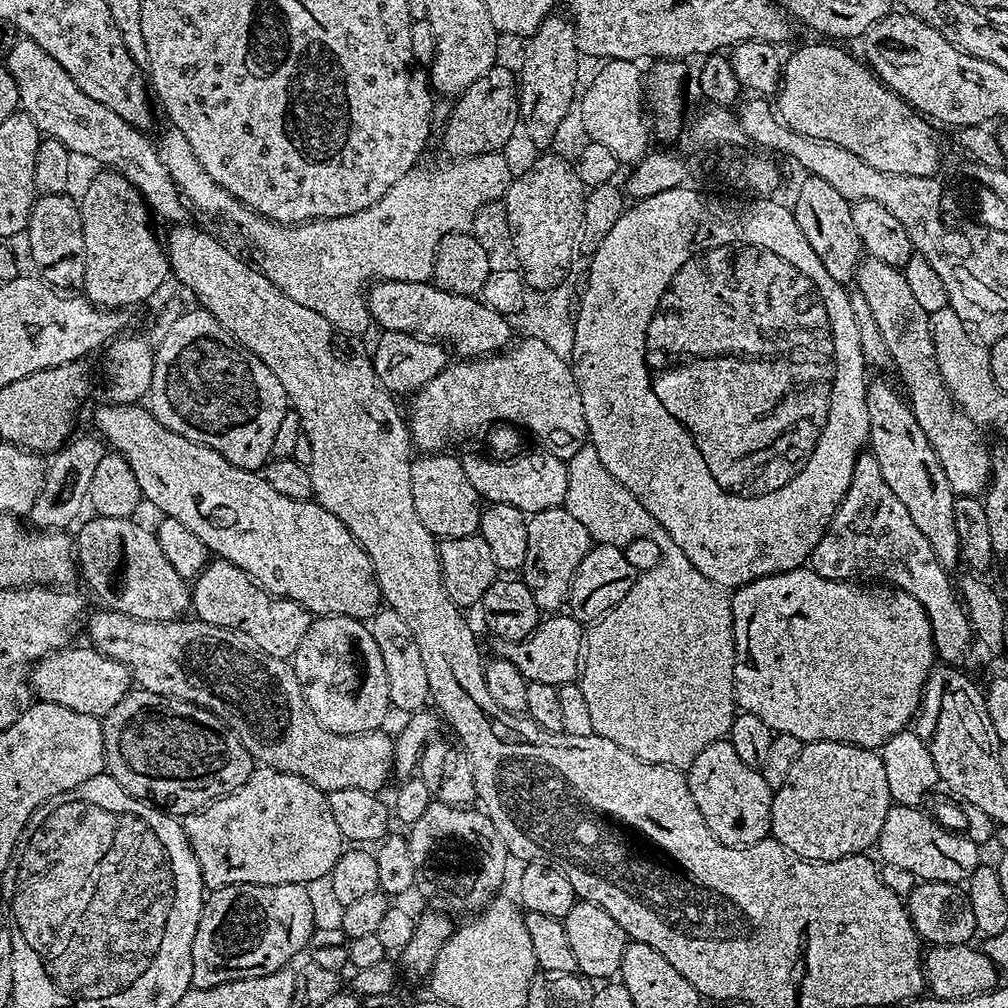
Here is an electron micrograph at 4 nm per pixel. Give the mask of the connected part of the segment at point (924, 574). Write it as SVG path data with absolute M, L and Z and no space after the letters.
M871 451L861 452L854 462L854 472L850 478L850 486L842 498L842 502L834 510L822 538L812 551L810 567L822 578L841 582L883 582L885 585L898 588L901 592L910 594L924 607L928 621L932 627L932 643L937 657L940 656L945 665L956 666L960 659L974 648L974 637L970 630L968 615L964 613L954 582L948 578L949 571L941 566L938 558L934 558L934 550L930 542L926 542L922 530L914 526L906 506L894 495L894 490L882 478L882 469L878 467L878 458L874 458Z

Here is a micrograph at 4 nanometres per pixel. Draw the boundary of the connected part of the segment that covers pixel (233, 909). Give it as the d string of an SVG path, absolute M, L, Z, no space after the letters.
M231 884L207 893L192 943L192 987L213 988L231 980L265 976L289 967L312 937L312 896L302 884Z

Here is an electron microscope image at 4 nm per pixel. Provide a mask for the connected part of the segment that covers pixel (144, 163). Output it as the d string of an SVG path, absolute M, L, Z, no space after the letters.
M16 38L16 41L8 48L8 61L6 61L8 73L14 78L19 107L25 116L30 117L36 124L36 128L45 137L62 142L69 153L80 156L89 156L97 160L100 166L105 166L113 172L121 172L130 181L140 195L144 197L144 203L153 213L156 212L168 222L184 222L189 219L189 205L181 196L174 178L162 166L162 160L157 145L146 137L141 129L130 126L114 110L102 106L102 102L94 102L90 94L82 94L78 86L32 40Z

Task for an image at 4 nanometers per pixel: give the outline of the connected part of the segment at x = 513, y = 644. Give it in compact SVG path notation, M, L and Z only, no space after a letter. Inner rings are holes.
M548 614L536 625L536 629L526 638L513 640L503 645L502 656L514 664L524 679L534 682L562 685L573 683L579 677L582 663L582 645L586 639L581 621L571 614ZM581 628L581 629L580 629Z

